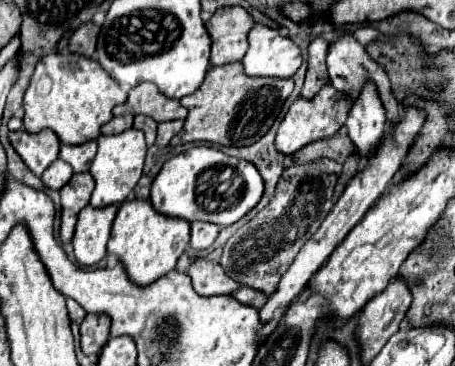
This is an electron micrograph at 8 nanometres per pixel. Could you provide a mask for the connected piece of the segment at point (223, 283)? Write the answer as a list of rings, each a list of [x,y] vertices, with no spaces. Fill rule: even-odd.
[[[198,259],[190,265],[188,275],[192,277],[192,285],[202,295],[228,295],[242,287],[242,283],[230,279],[218,263],[210,263],[206,259]]]

